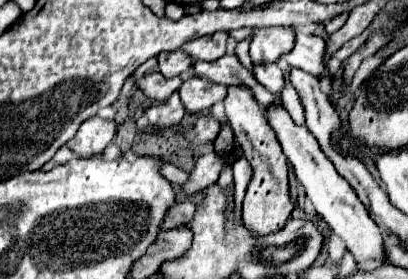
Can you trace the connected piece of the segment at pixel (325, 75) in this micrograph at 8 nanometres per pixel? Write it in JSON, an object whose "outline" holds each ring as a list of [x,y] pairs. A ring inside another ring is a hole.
{"outline":[[[297,33],[297,41],[295,41],[293,51],[283,55],[283,59],[291,67],[303,69],[305,73],[317,77],[319,81],[335,77],[325,63],[325,41],[321,37]]]}

